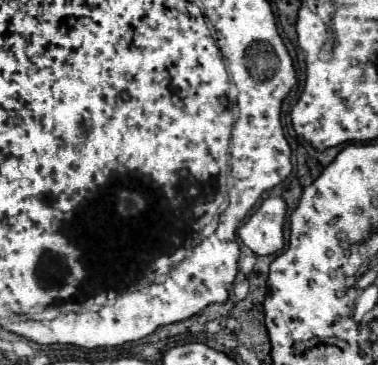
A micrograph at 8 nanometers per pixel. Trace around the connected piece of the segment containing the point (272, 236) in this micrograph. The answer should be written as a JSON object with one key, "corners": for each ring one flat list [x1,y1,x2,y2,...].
{"corners":[[267,198,239,228,239,238,257,256,277,254,283,248,283,222,285,222,283,198]]}

